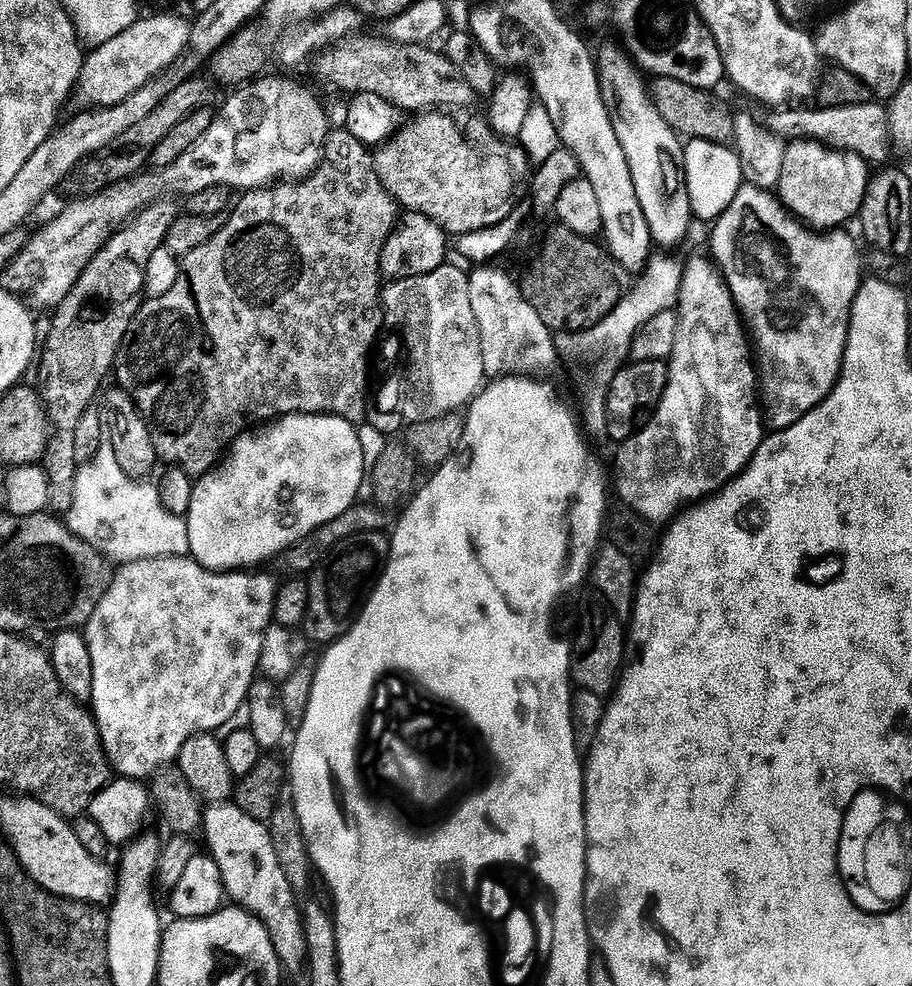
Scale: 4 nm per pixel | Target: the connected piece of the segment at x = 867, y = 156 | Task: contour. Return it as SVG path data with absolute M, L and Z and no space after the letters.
M869 102L841 108L800 107L804 106L788 106L777 111L780 113L773 118L772 124L770 123L771 131L788 142L803 139L817 140L820 144L827 144L829 148L838 148L842 152L853 152L872 166L884 166L889 163L888 151L894 148L894 144L888 125L889 109L883 103Z

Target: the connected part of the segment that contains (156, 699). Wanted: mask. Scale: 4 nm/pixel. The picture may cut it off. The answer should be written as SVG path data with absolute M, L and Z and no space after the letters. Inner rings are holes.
M163 556L149 560L135 560L132 564L117 567L115 571L116 577L109 582L108 588L103 589L103 596L82 632L84 641L88 644L90 666L93 670L90 712L96 721L96 730L100 733L100 745L111 771L125 780L144 782L163 772L165 768L175 765L179 761L182 746L186 746L190 738L215 733L217 731L215 728L222 727L239 708L241 711L245 707L248 692L256 683L260 672L264 632L273 623L272 615L278 580L275 580L270 573L264 572L268 570L260 570L255 574L249 574L244 570L210 572L198 561L188 556Z

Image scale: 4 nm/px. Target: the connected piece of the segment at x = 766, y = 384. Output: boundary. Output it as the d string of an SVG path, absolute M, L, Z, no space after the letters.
M747 182L713 228L716 229L712 232L711 259L728 283L732 300L754 345L762 419L769 433L785 432L797 424L805 412L820 405L838 382L854 298L862 283L862 251L855 238L847 236L844 230L813 230L785 208L779 195Z

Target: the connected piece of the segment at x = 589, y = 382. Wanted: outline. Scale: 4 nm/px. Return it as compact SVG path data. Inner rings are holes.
M674 254L653 255L648 267L637 279L641 280L637 282L636 289L629 296L627 293L620 299L616 304L616 309L606 318L602 318L602 322L598 322L593 328L587 328L584 332L565 335L559 341L559 359L563 363L565 360L572 367L576 388L580 391L581 398L584 399L584 424L582 420L584 432L585 430L604 432L607 430L608 424L610 425L608 387L610 382L614 382L617 372L620 371L638 330L642 330L643 325L640 320L650 322L650 318L654 318L658 314L671 312L679 301L685 261L670 255Z

